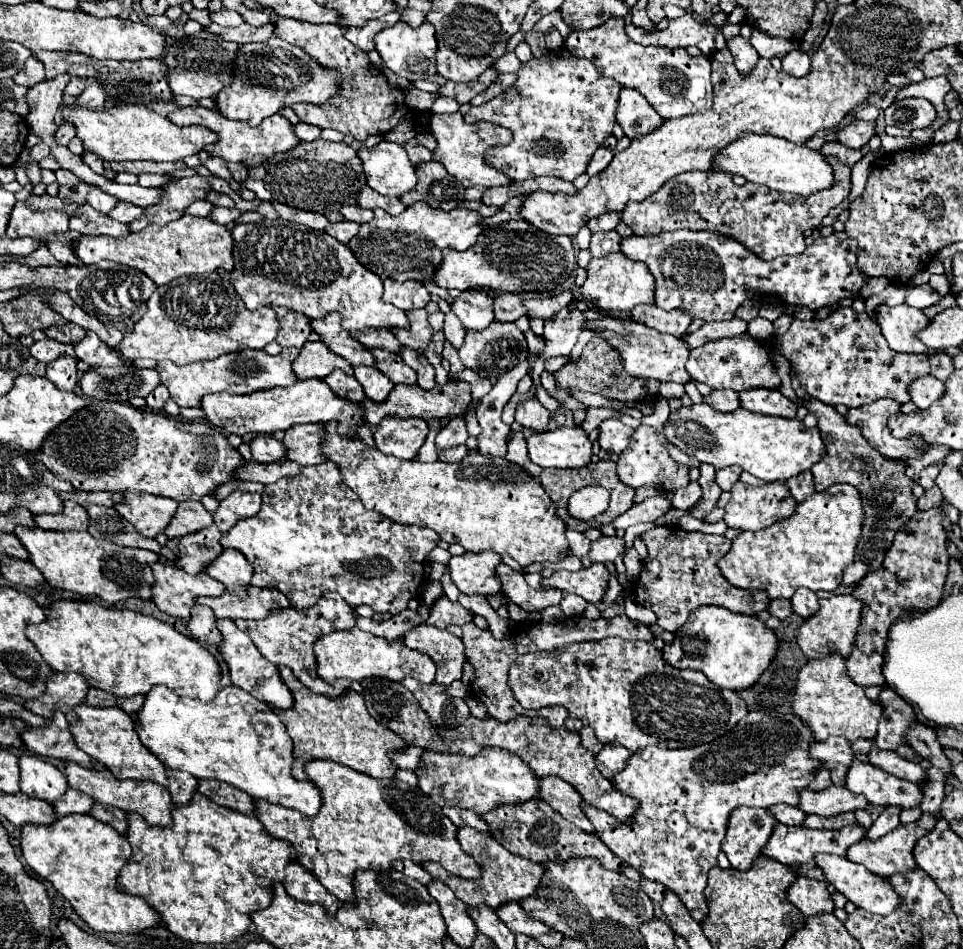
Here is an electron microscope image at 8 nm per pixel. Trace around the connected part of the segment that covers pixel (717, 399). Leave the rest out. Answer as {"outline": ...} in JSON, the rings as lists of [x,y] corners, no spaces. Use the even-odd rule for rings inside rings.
{"outline":[[[727,389],[727,391],[713,391],[711,395],[703,397],[703,401],[705,401],[707,405],[711,405],[713,409],[723,411],[723,413],[737,411],[737,409],[741,407],[739,393],[737,393],[737,391],[733,391],[733,389]]]}

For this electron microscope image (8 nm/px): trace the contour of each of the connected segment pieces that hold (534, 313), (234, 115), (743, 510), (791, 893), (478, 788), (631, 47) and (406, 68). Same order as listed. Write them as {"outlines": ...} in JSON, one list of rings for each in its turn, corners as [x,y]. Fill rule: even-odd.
{"outlines":[[[[565,291],[561,295],[549,297],[549,299],[527,299],[525,307],[529,307],[529,317],[551,319],[555,313],[559,313],[563,307],[567,307],[571,299],[573,299],[573,293]]],[[[273,37],[267,43],[241,45],[239,57],[235,59],[233,81],[217,95],[217,109],[229,119],[257,127],[265,117],[279,113],[283,107],[291,107],[295,103],[323,105],[339,91],[341,73],[337,69],[327,69],[301,47]]],[[[737,483],[731,489],[731,501],[725,507],[725,523],[733,529],[743,529],[743,531],[757,531],[773,525],[775,521],[787,519],[791,513],[795,513],[797,501],[789,495],[789,487],[785,483],[765,483],[759,487],[751,487],[747,483]]],[[[805,875],[797,877],[797,881],[789,887],[787,897],[807,917],[835,911],[835,903],[833,903],[831,893],[827,891],[827,883],[809,879]]],[[[483,749],[475,759],[459,753],[439,755],[433,751],[423,753],[423,769],[417,769],[419,787],[439,805],[439,807],[459,807],[471,809],[477,815],[489,813],[503,805],[521,805],[539,797],[541,783],[531,773],[531,769],[517,757],[503,749]]],[[[613,17],[601,27],[589,31],[573,31],[565,39],[565,47],[571,55],[589,59],[603,77],[611,77],[621,87],[639,91],[663,119],[705,113],[713,105],[711,61],[705,55],[691,57],[685,49],[643,47],[627,37],[623,19]]],[[[405,21],[395,23],[389,29],[383,29],[375,37],[377,51],[381,53],[385,65],[395,71],[399,77],[405,77],[409,81],[417,79],[433,79],[437,77],[437,67],[435,67],[435,55],[437,55],[437,39],[435,39],[435,27],[431,23],[423,23],[421,27],[411,27]]]]}

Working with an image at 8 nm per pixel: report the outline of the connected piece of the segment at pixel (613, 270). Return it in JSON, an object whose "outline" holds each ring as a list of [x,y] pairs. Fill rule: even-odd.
{"outline":[[[609,253],[605,257],[593,257],[587,265],[587,279],[581,287],[583,297],[593,303],[597,309],[607,313],[623,313],[631,311],[639,303],[653,303],[653,287],[655,279],[649,267],[641,261],[633,261],[619,253]]]}

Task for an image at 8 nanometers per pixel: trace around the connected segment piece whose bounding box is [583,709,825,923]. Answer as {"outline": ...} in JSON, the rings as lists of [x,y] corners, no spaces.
{"outline":[[[749,711],[727,735],[719,737],[713,743],[691,747],[691,749],[663,749],[649,747],[641,749],[641,753],[631,755],[629,765],[613,777],[613,785],[623,789],[625,795],[641,801],[641,809],[637,811],[635,821],[619,823],[609,813],[585,805],[585,815],[595,825],[599,839],[629,867],[637,869],[649,881],[663,883],[671,889],[689,909],[691,917],[699,923],[707,919],[707,903],[703,897],[703,889],[707,885],[707,873],[713,865],[717,865],[717,855],[721,851],[721,841],[725,839],[729,815],[733,809],[741,805],[753,807],[771,807],[777,803],[799,805],[801,791],[815,779],[817,771],[825,767],[823,761],[817,761],[809,755],[809,747],[815,743],[813,731],[793,713],[777,713],[777,711]]]}

